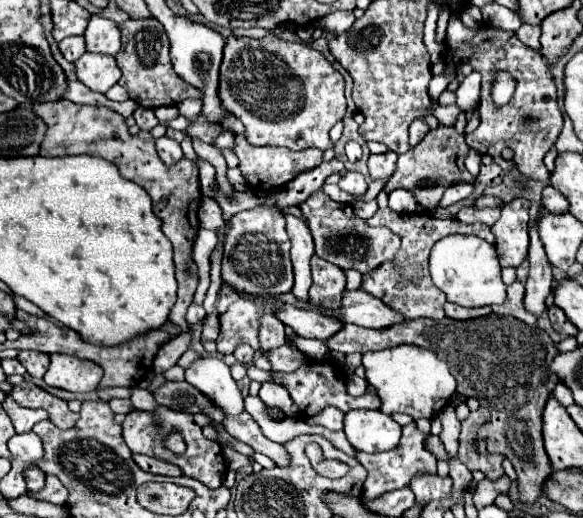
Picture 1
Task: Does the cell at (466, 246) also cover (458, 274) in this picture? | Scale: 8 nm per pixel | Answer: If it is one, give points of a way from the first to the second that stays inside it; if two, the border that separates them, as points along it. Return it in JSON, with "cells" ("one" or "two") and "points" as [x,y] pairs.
{"cells":"one","points":[[465,260]]}

